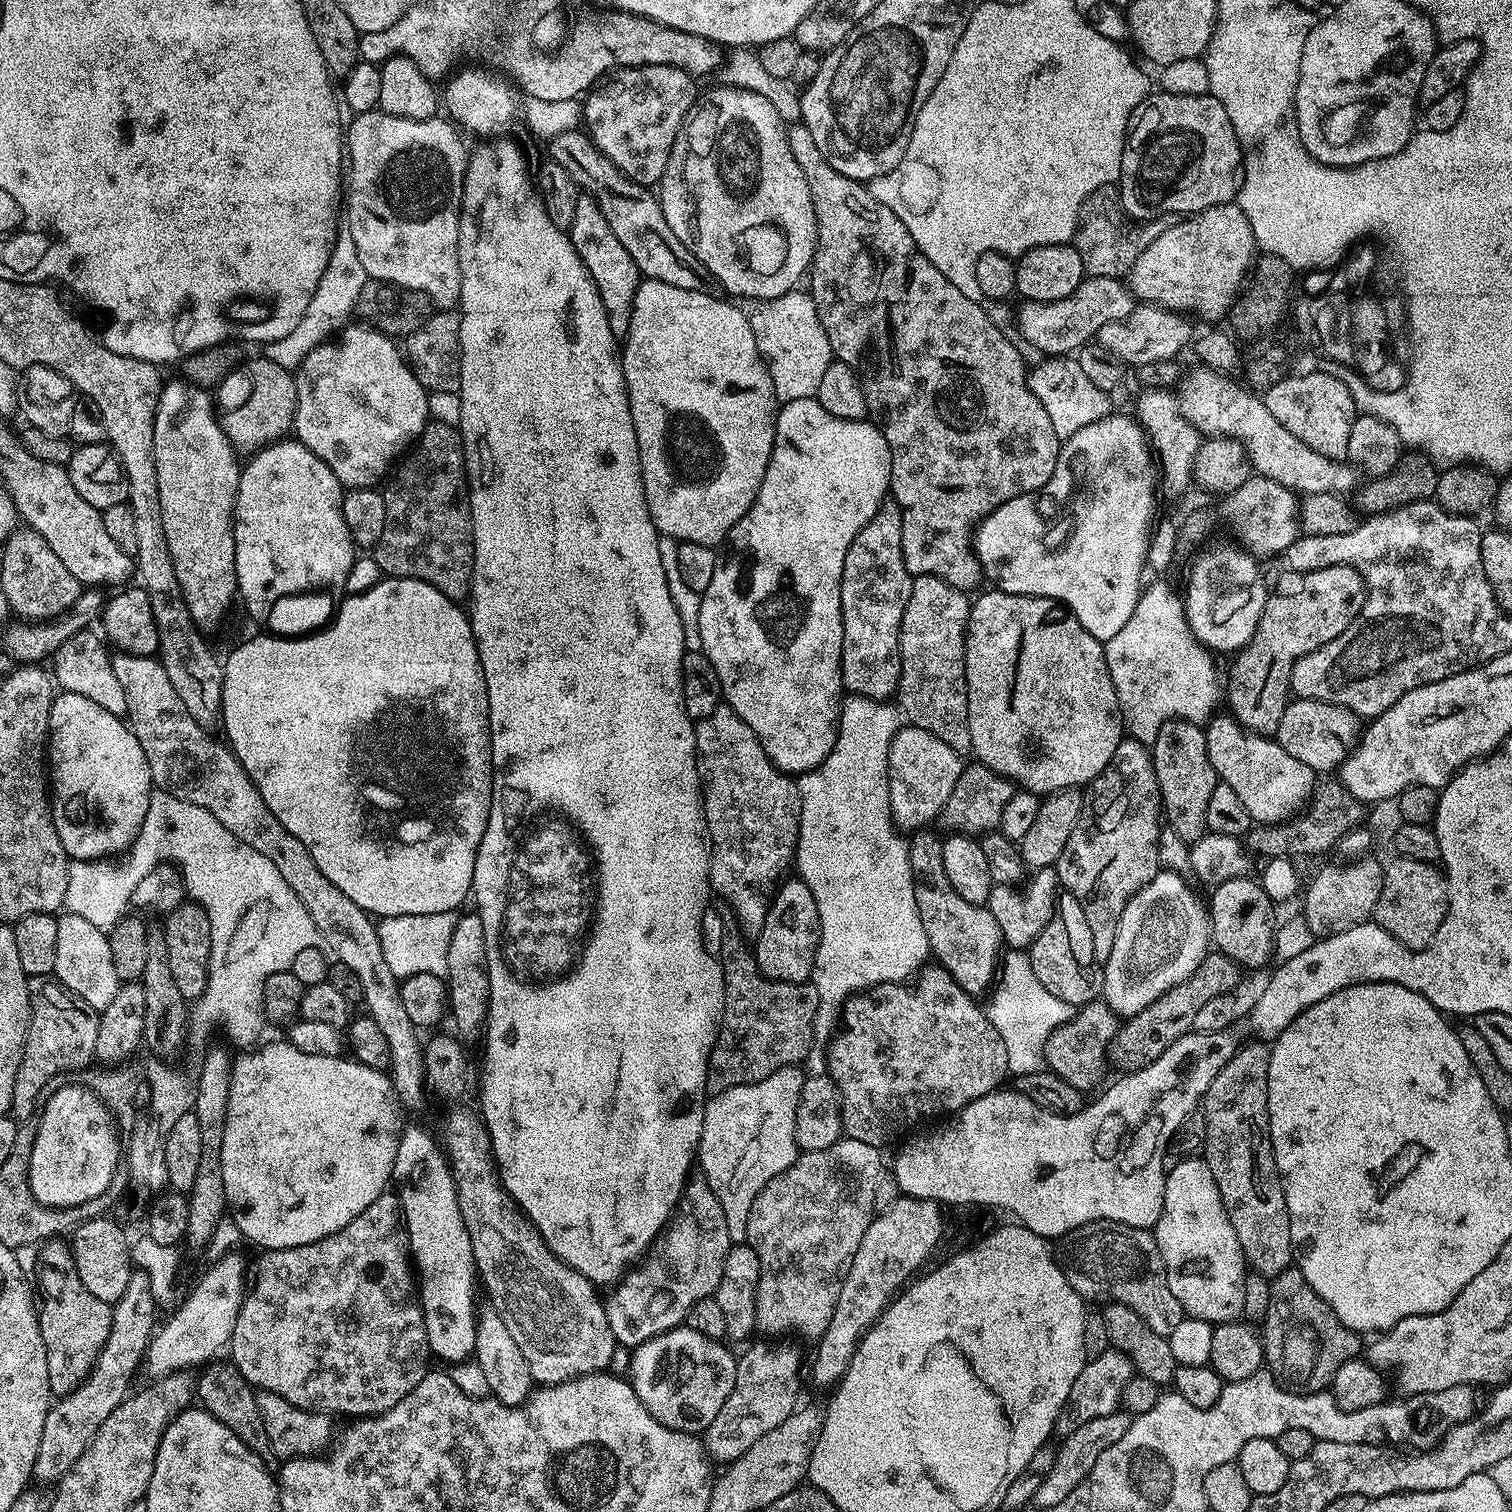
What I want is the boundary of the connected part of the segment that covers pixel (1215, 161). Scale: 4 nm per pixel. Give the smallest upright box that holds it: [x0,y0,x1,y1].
[1118,91,1242,222]

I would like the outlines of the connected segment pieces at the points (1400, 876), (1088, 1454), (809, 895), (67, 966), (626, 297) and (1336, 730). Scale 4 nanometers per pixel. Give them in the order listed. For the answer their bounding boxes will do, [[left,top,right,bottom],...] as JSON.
[[1374,856,1448,950],[1032,1410,1134,1510],[754,879,820,984],[54,911,122,1010],[570,194,642,338],[1274,699,1358,774]]

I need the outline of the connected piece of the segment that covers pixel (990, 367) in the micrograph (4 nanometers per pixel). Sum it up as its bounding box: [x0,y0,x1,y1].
[786,122,1062,590]

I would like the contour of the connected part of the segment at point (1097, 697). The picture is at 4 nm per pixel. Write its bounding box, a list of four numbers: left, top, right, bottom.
[964,590,1125,794]

